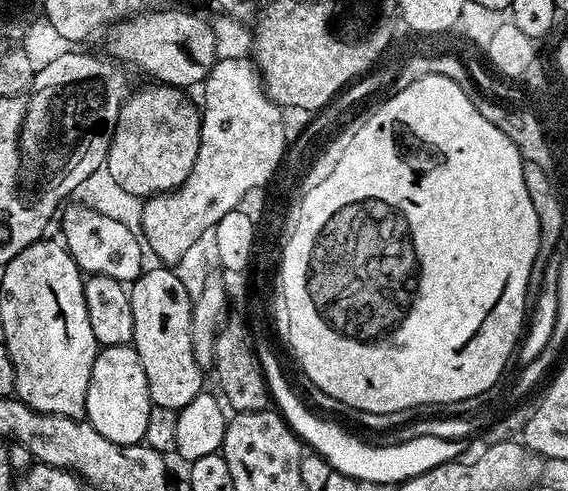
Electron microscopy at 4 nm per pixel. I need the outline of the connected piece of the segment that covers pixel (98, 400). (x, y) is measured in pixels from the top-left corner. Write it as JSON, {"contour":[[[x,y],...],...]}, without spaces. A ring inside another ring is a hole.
{"contour":[[[108,345],[100,348],[95,355],[93,371],[89,379],[89,391],[85,399],[86,421],[94,429],[101,431],[101,435],[105,435],[105,439],[113,439],[113,443],[138,445],[143,441],[151,406],[151,396],[145,379],[145,371],[141,367],[141,359],[137,355],[137,351],[131,345]]]}

